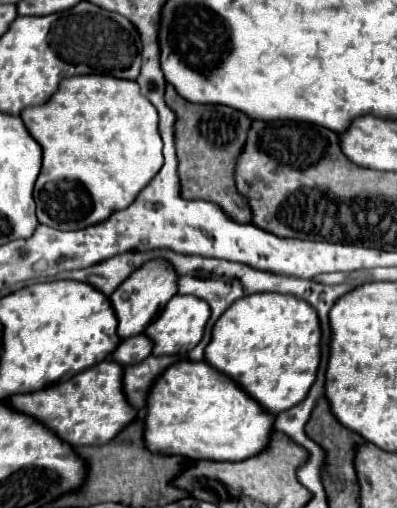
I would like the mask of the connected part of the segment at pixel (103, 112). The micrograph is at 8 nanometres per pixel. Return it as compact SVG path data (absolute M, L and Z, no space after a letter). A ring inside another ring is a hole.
M100 74L64 78L64 82L60 82L60 90L56 90L56 94L52 94L52 100L44 102L44 106L30 106L28 110L24 110L24 114L20 114L20 118L24 120L30 136L42 148L42 170L40 170L40 176L34 186L34 200L36 200L38 222L44 226L50 226L56 230L80 230L80 228L86 228L86 226L106 220L112 212L128 208L132 204L132 200L138 196L138 192L158 174L158 170L162 166L162 138L158 132L158 114L156 114L156 108L152 106L152 102L148 102L148 98L144 98L140 94L140 88L134 80L120 80L120 78L112 78L112 76L100 76Z

